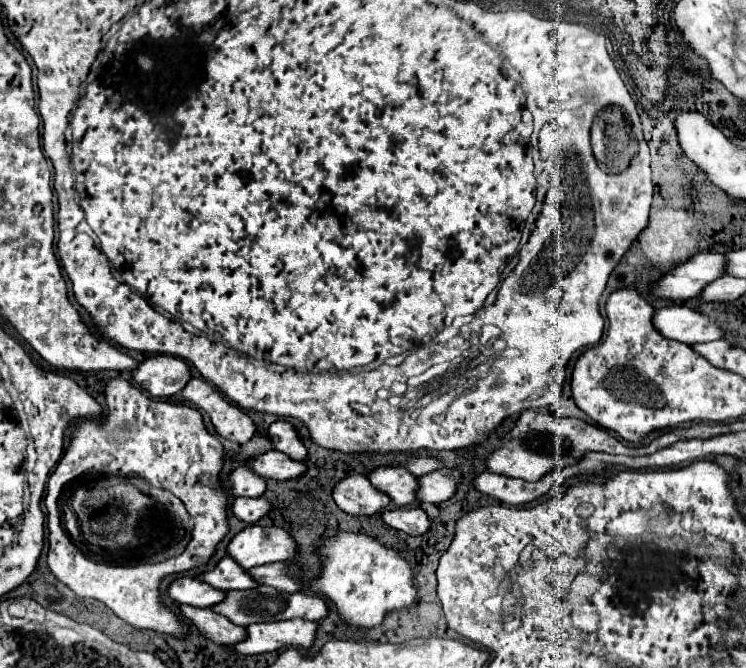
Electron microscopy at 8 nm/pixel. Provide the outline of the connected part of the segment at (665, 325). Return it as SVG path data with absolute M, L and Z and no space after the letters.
M684 305L656 309L652 323L656 331L660 331L666 339L676 339L688 345L722 337L722 329L714 321Z

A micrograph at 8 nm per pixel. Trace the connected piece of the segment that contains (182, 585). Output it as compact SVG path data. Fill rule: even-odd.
M178 577L170 583L168 597L180 605L186 603L192 607L210 607L216 601L224 599L224 591L218 591L208 583L202 583L192 577Z

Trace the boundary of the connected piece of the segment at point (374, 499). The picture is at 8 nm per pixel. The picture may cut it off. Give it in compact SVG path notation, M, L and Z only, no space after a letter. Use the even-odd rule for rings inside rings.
M350 475L338 481L332 497L348 515L374 515L390 505L390 497L372 489L364 475Z

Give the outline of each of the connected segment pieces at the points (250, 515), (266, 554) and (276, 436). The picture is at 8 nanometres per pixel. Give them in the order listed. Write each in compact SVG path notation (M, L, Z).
M236 497L230 509L236 519L240 519L244 523L256 523L264 513L268 513L268 501L264 501L262 497L258 497L258 499Z
M250 525L232 537L226 551L242 569L250 569L290 559L296 543L292 543L292 537L284 529Z
M276 421L270 425L268 429L268 437L270 437L270 443L274 445L276 451L288 455L290 459L296 459L296 461L302 461L304 459L304 445L300 443L298 439L298 433L294 431L294 427L286 421Z

